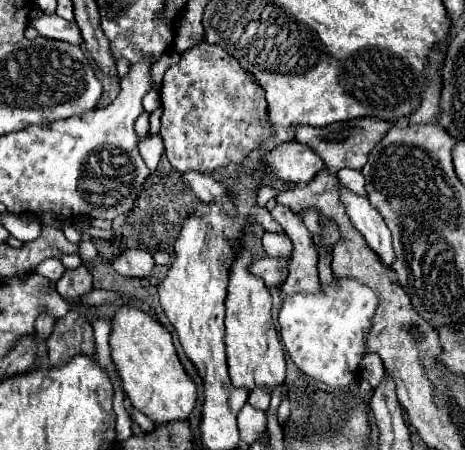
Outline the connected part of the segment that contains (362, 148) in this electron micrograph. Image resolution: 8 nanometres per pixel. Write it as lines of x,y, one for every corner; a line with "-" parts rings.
356,118
352,122
334,122
324,128
298,126
292,140
300,142
300,144
308,144
324,160
324,164
330,172
338,172
342,168
362,168
368,158
368,150
372,146
376,146
376,142
380,140
380,134
384,134
384,130
388,130
388,126
392,126
392,124
380,122
378,118

